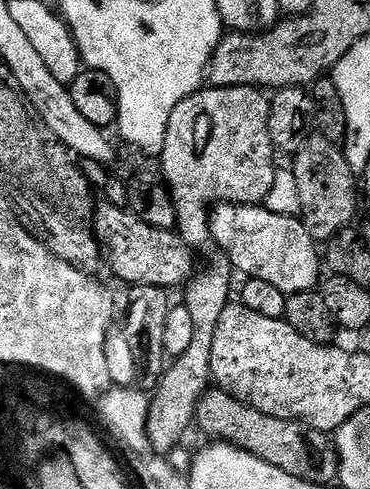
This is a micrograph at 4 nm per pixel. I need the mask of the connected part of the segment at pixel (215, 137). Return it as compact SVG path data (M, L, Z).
M225 86L223 88L201 88L182 100L170 112L170 124L166 128L166 140L158 155L164 169L163 181L172 191L176 205L176 230L185 244L200 252L204 245L212 242L208 215L213 206L222 202L235 202L237 206L258 206L274 188L274 176L278 169L278 151L272 144L270 128L269 95L254 86Z

